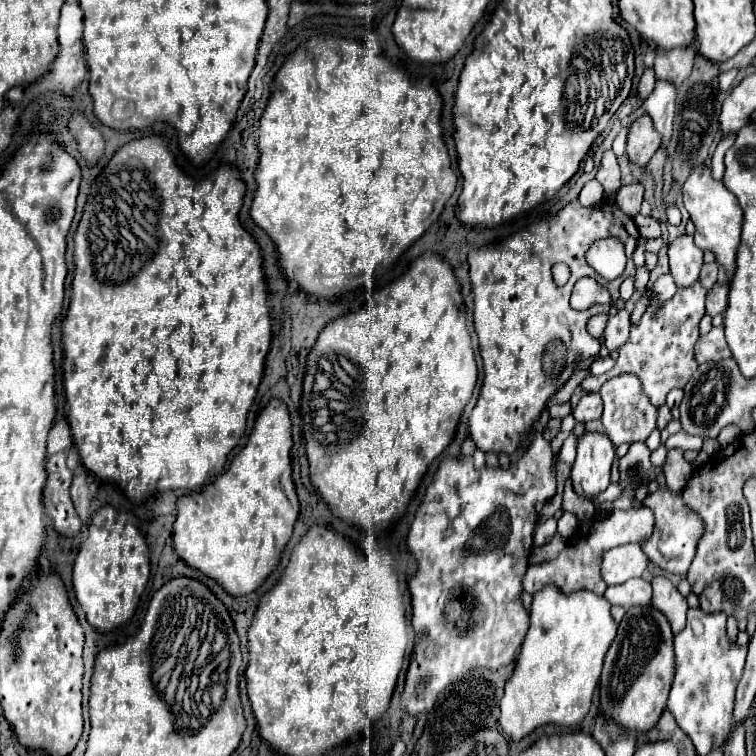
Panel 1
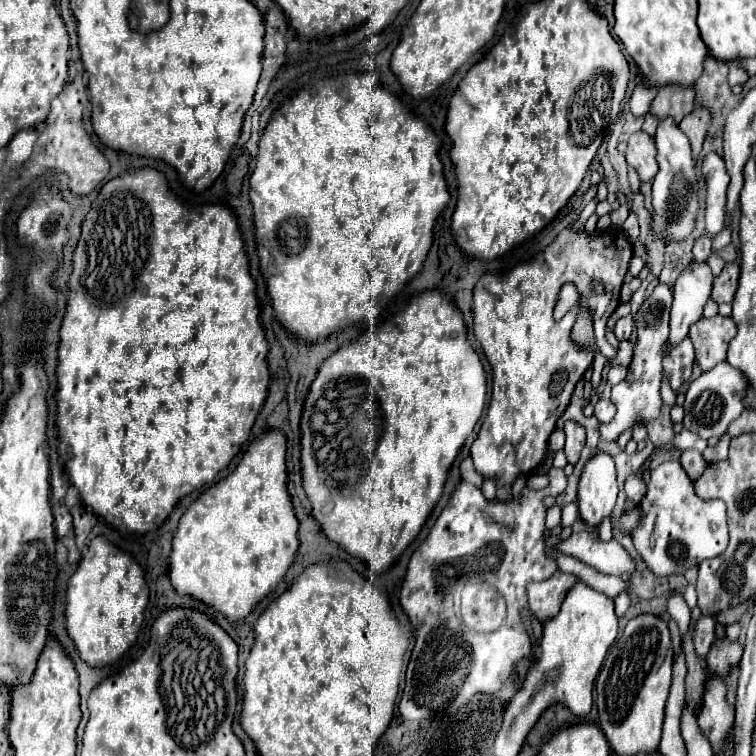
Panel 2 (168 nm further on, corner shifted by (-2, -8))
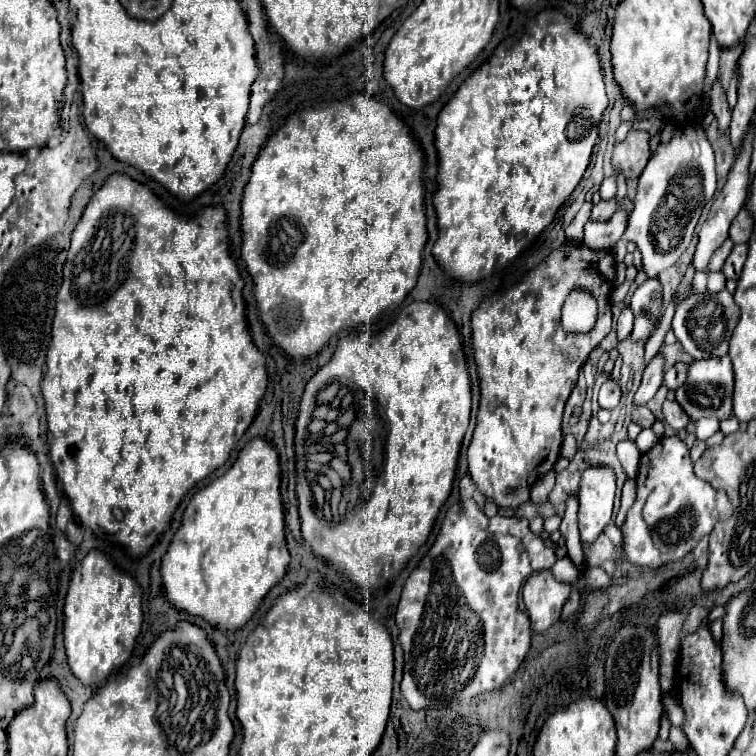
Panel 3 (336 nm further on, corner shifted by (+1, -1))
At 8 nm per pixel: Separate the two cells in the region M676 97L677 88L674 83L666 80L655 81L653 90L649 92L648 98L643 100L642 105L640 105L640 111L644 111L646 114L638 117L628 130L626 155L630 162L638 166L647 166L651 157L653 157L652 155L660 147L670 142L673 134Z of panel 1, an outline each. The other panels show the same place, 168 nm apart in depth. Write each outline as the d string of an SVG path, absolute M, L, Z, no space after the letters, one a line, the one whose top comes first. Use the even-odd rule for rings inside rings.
M657 80L648 98L640 105L640 111L652 118L655 130L662 136L663 146L670 142L673 134L676 97L677 88L674 83Z
M642 115L630 125L627 144L626 155L630 162L647 166L652 155L663 146L662 136L655 130L650 116Z

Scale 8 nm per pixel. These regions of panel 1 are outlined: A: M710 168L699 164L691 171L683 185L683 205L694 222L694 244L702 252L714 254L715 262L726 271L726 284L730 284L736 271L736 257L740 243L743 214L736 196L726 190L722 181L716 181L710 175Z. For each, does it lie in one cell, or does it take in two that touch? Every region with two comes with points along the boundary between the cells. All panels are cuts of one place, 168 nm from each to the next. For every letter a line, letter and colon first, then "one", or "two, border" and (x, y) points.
A: one

